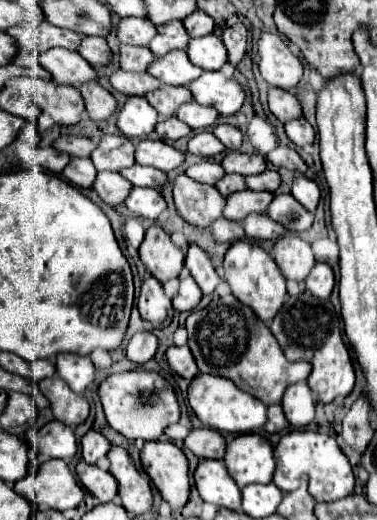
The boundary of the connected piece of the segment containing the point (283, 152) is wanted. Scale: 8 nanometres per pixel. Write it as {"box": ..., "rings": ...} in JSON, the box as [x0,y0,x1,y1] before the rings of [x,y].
{"box":[267,145,307,173],"rings":[[[279,145],[273,151],[269,151],[267,161],[271,165],[275,165],[275,167],[287,167],[287,169],[293,169],[293,171],[299,171],[299,173],[307,171],[307,165],[299,157],[299,153],[295,149],[291,149],[291,147],[285,147],[285,145]]]}

